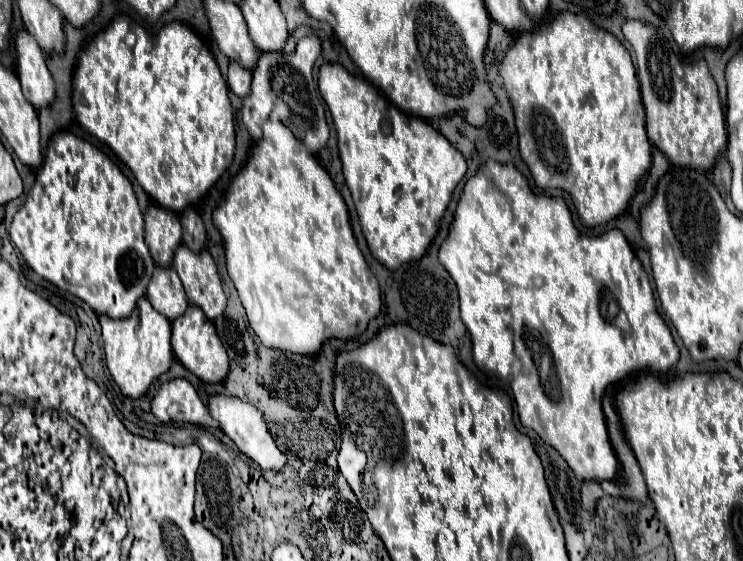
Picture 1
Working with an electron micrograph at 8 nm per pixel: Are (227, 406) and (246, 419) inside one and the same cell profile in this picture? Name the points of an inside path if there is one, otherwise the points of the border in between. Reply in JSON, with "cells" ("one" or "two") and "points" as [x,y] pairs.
{"cells":"one","points":[[237,415]]}

